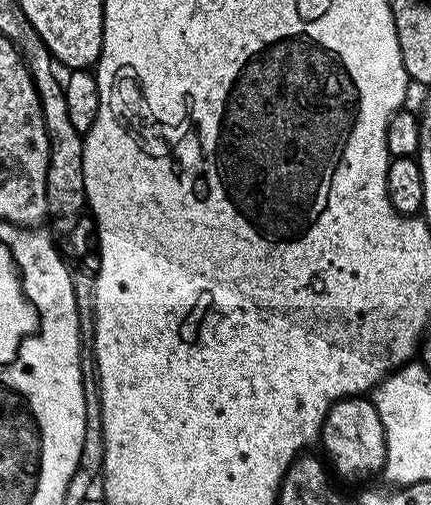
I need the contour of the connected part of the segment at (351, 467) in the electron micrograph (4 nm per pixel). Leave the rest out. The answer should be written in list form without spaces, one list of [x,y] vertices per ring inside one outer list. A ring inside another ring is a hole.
[[[366,396],[347,397],[332,405],[327,413],[321,434],[321,446],[327,452],[326,460],[347,481],[363,481],[366,477],[382,474],[387,448],[381,415],[377,415],[374,400]]]

